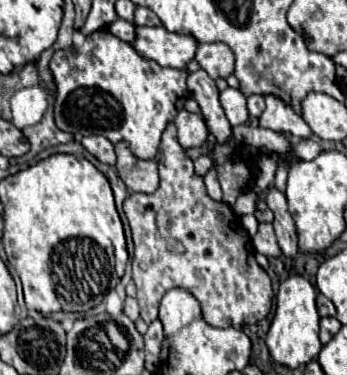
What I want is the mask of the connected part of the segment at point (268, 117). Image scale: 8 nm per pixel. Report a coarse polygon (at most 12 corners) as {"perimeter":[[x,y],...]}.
{"perimeter":[[266,97],[260,127],[284,131],[300,139],[310,127],[288,103]]}

